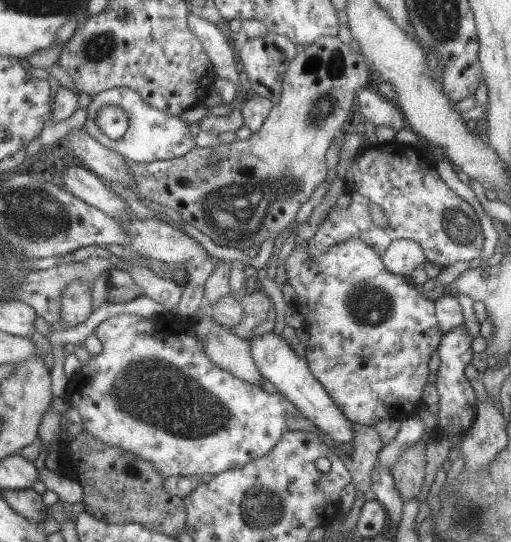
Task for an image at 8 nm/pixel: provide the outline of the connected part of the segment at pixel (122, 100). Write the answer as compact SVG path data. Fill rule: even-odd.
M118 87L101 91L91 96L86 113L97 113L103 105L115 105L127 112L127 131L119 139L109 139L101 130L97 131L97 143L115 151L125 159L134 163L152 163L153 161L169 160L185 155L187 151L195 148L195 142L187 130L187 124L181 120L179 114L171 115L155 109L137 94L127 88Z

